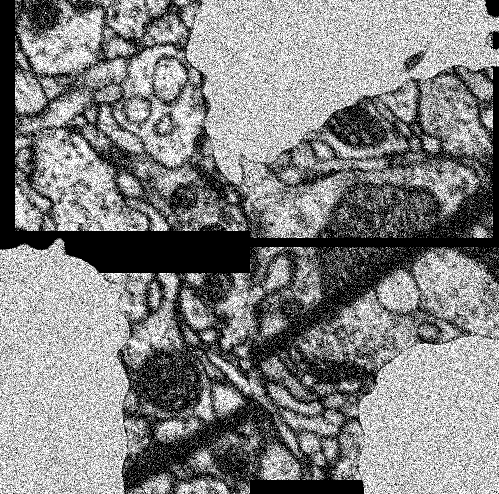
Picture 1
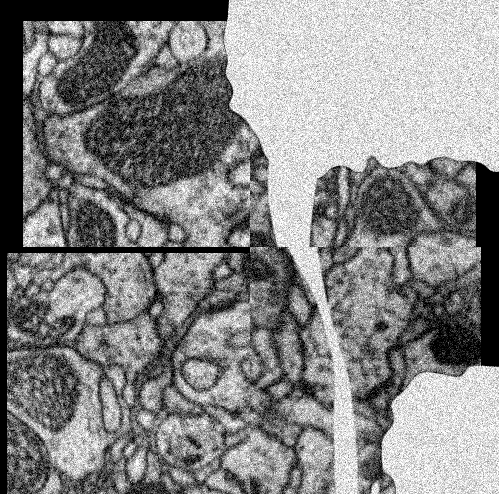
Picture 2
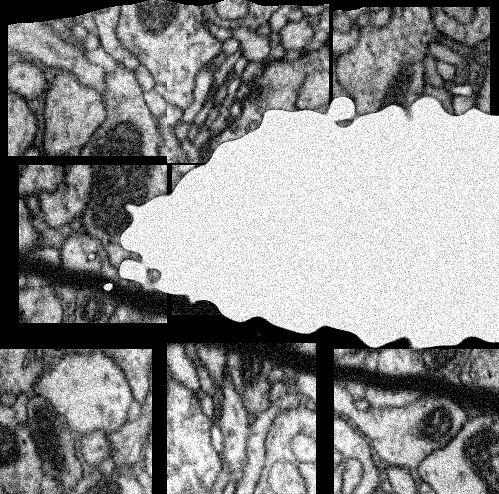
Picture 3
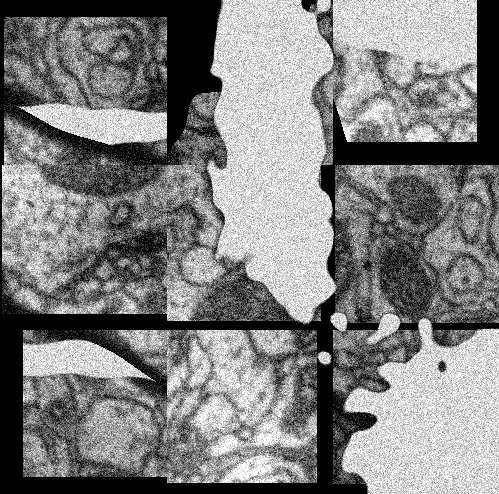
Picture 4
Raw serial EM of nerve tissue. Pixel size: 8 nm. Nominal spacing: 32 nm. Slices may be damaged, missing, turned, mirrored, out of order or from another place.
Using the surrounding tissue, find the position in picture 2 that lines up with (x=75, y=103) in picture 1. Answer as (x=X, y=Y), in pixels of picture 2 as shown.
(x=283, y=407)

